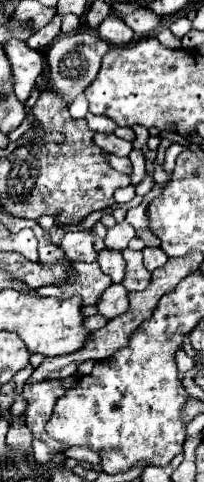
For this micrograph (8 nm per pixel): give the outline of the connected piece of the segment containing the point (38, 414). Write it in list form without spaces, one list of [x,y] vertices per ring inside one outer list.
[[[44,380],[34,386],[24,386],[24,400],[28,402],[26,408],[26,426],[32,430],[34,438],[44,440],[52,450],[64,450],[66,446],[60,442],[54,442],[46,430],[44,424],[48,422],[54,402],[64,394],[66,390],[62,388],[60,380]]]

